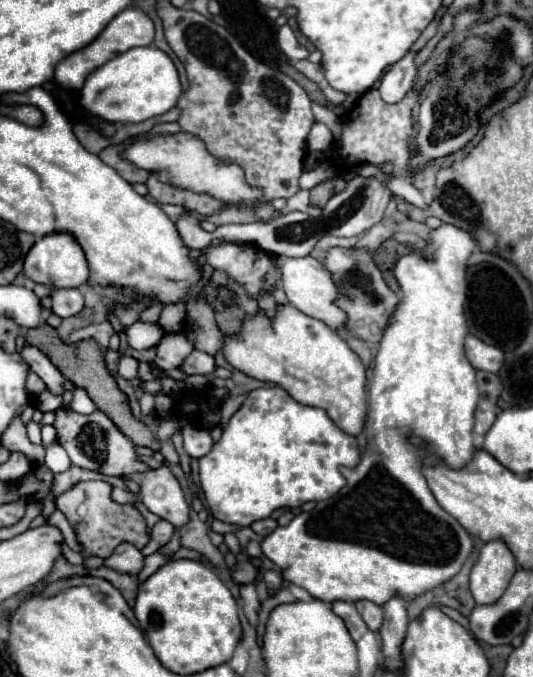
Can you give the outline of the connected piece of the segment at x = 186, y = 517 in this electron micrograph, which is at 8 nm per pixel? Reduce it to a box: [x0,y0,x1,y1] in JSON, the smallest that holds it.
[134,465,190,527]

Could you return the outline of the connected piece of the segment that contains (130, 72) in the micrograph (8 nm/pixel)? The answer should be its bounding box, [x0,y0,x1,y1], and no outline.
[80,47,182,123]

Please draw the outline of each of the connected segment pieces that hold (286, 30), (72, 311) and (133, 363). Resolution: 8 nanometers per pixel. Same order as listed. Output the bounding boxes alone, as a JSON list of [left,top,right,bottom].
[[278,25,308,61],[50,289,84,317],[120,355,138,379]]

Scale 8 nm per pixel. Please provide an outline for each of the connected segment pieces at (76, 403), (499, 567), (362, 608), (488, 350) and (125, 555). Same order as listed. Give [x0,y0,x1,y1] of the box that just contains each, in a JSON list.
[[68,387,96,415],[470,539,516,603],[356,601,384,631],[466,335,504,373],[104,543,144,575]]

